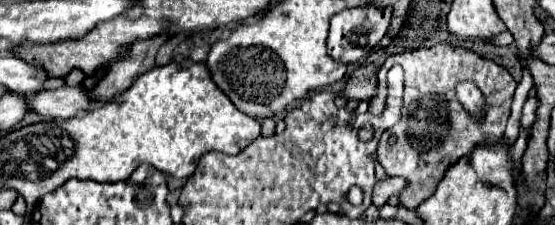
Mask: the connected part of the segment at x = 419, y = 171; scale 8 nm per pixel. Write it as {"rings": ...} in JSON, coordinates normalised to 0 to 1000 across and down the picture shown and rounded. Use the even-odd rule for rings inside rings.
{"rings":[[[809,187],[705,240],[690,293],[708,284],[723,284],[730,311],[726,507],[712,560],[719,631],[701,658],[697,604],[686,613],[679,711],[694,747],[697,782],[723,782],[733,800],[733,836],[719,853],[723,916],[751,924],[784,853],[784,827],[791,818],[791,791],[798,791],[805,738],[845,684],[859,631],[870,631],[870,613],[906,604],[932,364],[914,320],[914,302],[863,249],[845,213]],[[827,364],[852,364],[874,427],[874,507],[867,507],[867,524],[841,507],[841,489],[823,444],[820,382]]]}

